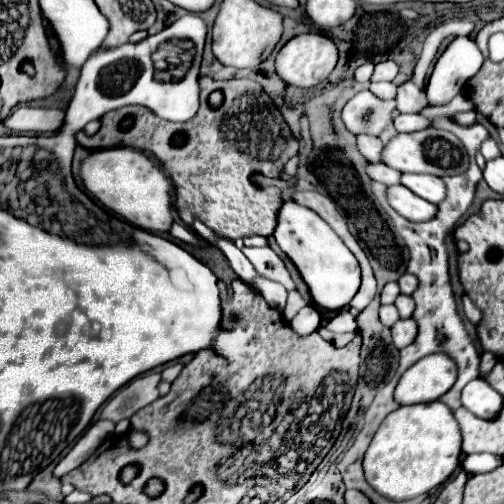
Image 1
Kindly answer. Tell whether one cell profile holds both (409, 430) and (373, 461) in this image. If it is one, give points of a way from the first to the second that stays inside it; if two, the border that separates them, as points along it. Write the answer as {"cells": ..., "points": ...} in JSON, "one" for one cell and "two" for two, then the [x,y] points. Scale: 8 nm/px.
{"cells":"one","points":[[392,457]]}

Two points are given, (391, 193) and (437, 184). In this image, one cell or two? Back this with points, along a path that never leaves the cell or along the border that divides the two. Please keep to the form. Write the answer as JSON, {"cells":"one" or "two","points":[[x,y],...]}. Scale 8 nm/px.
{"cells":"two","points":[[400,183],[406,186],[406,188],[412,190],[412,192],[420,196],[420,198],[423,198],[424,200],[427,200],[428,202],[437,205]]}

